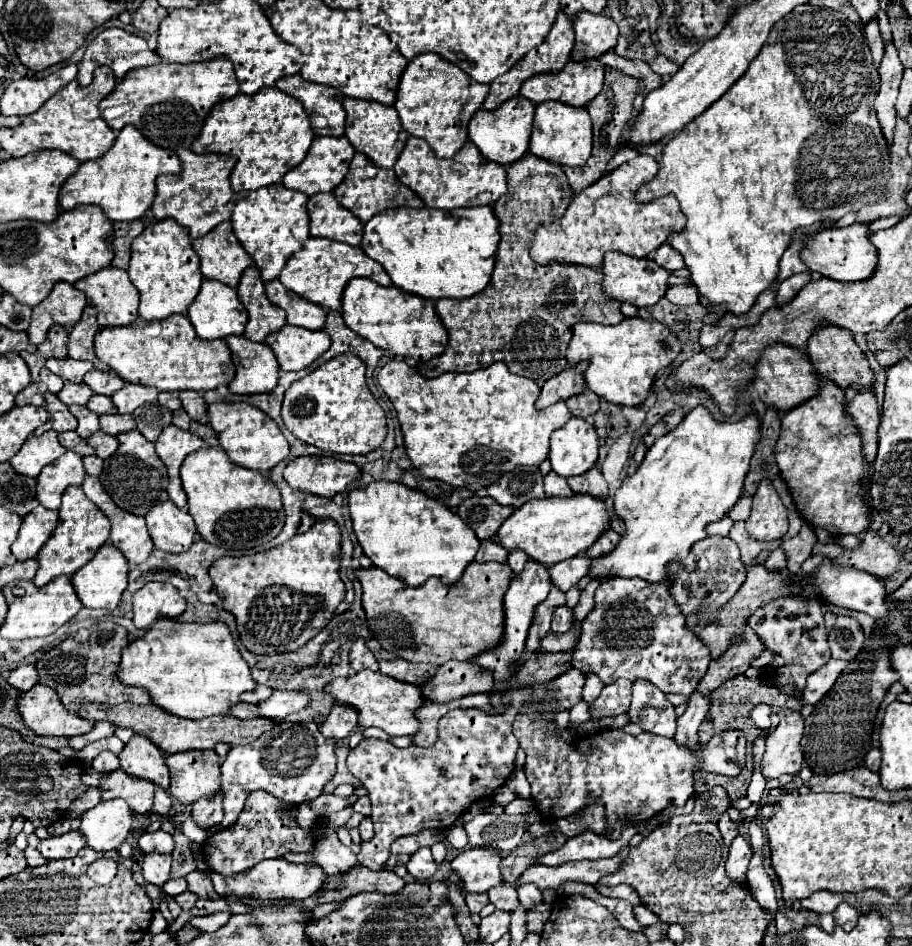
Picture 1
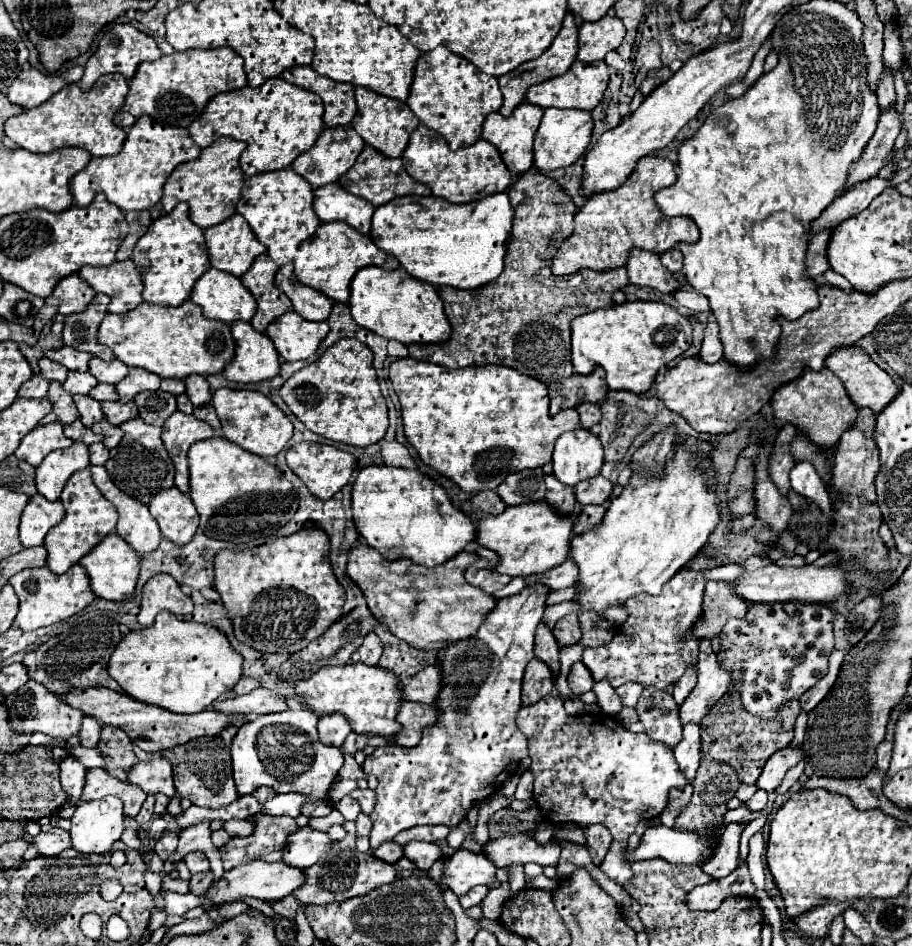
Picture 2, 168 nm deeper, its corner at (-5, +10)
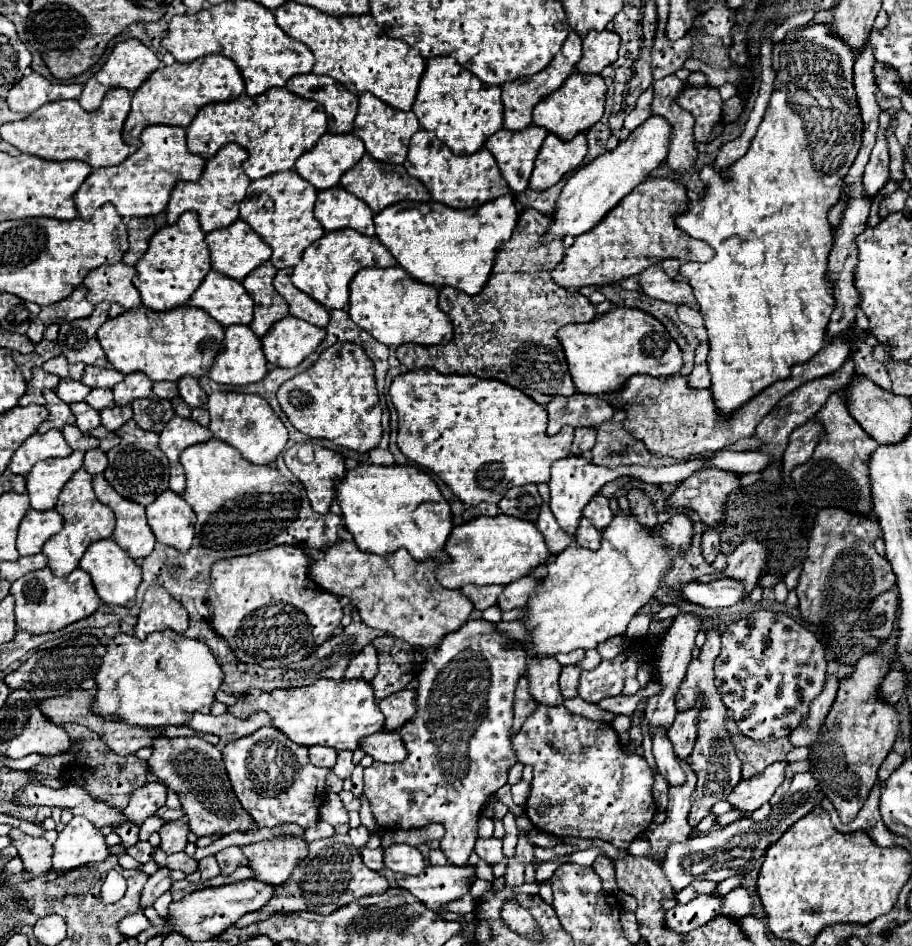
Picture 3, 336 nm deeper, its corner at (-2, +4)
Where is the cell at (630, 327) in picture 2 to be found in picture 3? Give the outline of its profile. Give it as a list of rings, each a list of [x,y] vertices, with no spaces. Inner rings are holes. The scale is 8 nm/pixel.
[[[613,308],[587,324],[569,324],[557,330],[573,384],[583,394],[607,394],[623,386],[633,374],[667,378],[681,370],[683,354],[667,328],[647,312],[635,308]]]

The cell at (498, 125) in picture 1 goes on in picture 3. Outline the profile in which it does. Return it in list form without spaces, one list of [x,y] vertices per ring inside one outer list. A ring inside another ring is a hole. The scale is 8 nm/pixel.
[[[529,126],[519,132],[499,130],[491,136],[485,146],[493,154],[503,178],[507,180],[509,188],[519,194],[529,186],[529,176],[533,172],[533,162],[541,144],[547,136],[545,128]]]

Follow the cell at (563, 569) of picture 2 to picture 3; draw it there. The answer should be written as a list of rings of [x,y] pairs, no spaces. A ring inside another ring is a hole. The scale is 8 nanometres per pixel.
[[[523,576],[507,584],[505,590],[499,594],[497,606],[501,608],[501,612],[523,608],[523,604],[527,604],[527,592],[531,592],[531,588],[535,588],[535,578],[529,578],[529,576]]]

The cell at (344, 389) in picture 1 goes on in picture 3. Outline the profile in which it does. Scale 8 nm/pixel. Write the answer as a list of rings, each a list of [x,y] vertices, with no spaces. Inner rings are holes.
[[[339,342],[329,346],[319,360],[307,368],[305,372],[293,376],[291,380],[283,382],[277,400],[281,404],[281,410],[289,418],[289,422],[303,434],[311,438],[327,438],[343,448],[355,450],[355,452],[369,452],[379,446],[381,440],[381,406],[379,406],[379,396],[375,388],[375,370],[363,348],[351,342]]]

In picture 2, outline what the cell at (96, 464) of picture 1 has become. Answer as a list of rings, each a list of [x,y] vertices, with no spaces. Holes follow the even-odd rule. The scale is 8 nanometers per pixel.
[[[92,444],[90,446],[90,462],[92,464],[104,464],[108,460],[108,450],[104,444]]]

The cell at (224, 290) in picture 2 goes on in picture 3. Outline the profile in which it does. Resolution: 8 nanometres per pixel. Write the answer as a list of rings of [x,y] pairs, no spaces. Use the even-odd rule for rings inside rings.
[[[211,270],[189,298],[189,306],[203,308],[221,326],[249,324],[253,320],[253,300],[241,282]]]

